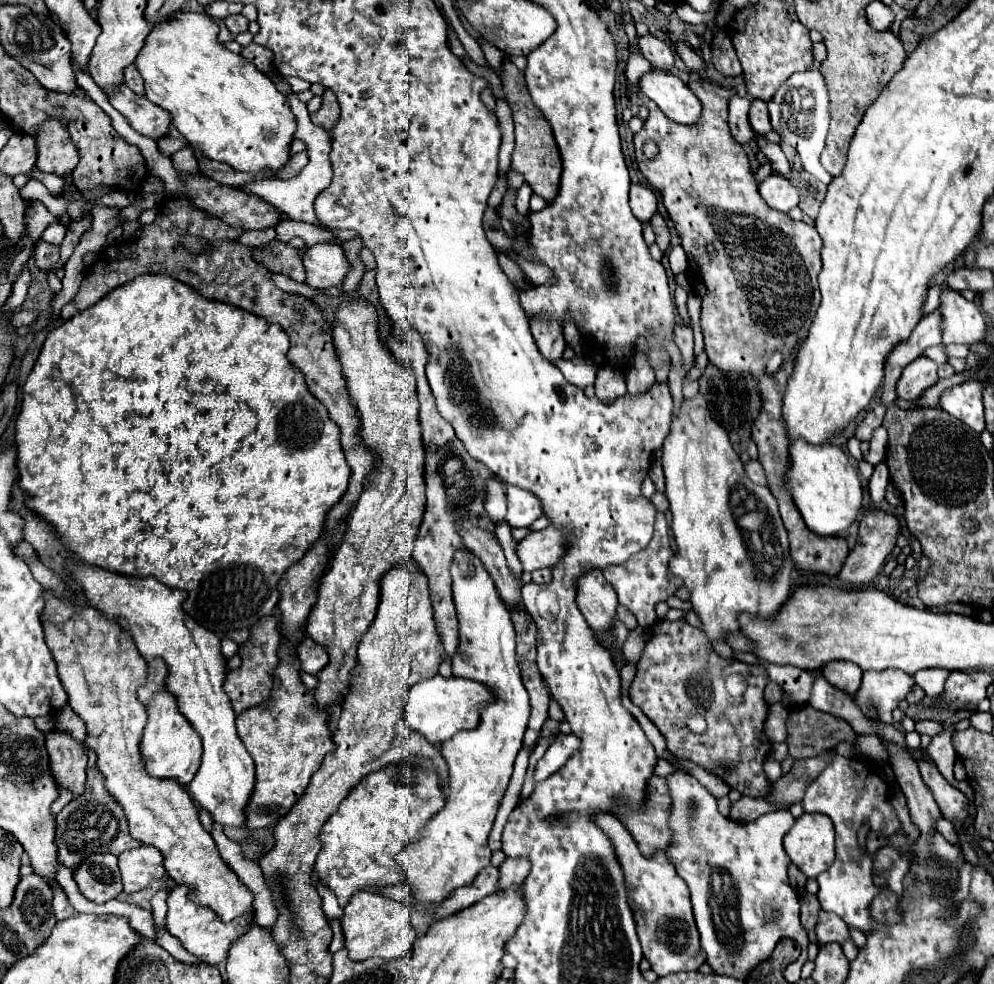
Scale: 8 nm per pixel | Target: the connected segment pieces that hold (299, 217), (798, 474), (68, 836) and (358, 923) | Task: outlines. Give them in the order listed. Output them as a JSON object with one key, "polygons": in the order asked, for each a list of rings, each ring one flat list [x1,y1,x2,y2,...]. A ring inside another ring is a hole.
{"polygons":[[[296,93,288,95,288,101,290,101,290,105,292,105,292,109,294,109,294,113,296,113,296,117,298,117,298,133,296,133,296,137,302,139,302,141,308,145,310,163,308,163,296,177,292,177,292,179,286,179,286,181,284,181,284,179,260,179,260,181,256,179,256,181,252,181,252,183,242,185,240,189,248,191,248,193,252,193,252,195,256,195,256,197,262,197,264,201,272,203,276,209,280,209,282,213,286,213,286,215,288,215,290,219,294,219,294,221,314,223,314,225,318,225,318,227,334,233,332,229,328,229,326,225,322,225,322,223,316,219,316,211,314,211,314,201,316,201,316,197,332,183,332,163,330,163,330,157,328,157,330,151,332,151,330,133,328,133,326,129,322,129,322,127,316,127,316,125,310,121,310,113,308,113,308,109,306,109,306,103,302,103,302,101,296,97]],[[794,439,788,445,790,469,786,471,786,485,792,495,796,509,800,511,804,523,818,535,838,535,848,529,852,521,858,517,862,507,862,487,858,473,848,461,846,453,832,445,812,445,804,439]],[[88,769,88,783,86,793,82,793,82,801,70,801,60,815,56,817,56,847,58,847,58,861,68,867,70,871,78,869,78,865,96,853,112,853,120,855,142,843,130,837,128,821,120,803,106,791,104,775,96,769]],[[358,891,352,895,350,903,344,907,344,915,340,917,342,933,344,933,344,947,352,961,366,961,370,957,380,959,398,959,406,955,414,941,416,933,408,921,408,907,404,903,386,899,382,895,370,891]]]}

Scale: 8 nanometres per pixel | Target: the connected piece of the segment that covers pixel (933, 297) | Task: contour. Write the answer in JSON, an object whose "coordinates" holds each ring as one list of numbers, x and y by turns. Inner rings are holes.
{"coordinates":[[945,283,934,285,928,290,927,299,923,307,924,315,932,313,939,307,942,289,945,289]]}

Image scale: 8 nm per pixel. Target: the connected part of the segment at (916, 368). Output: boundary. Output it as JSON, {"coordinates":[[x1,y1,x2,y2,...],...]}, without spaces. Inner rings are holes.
{"coordinates":[[926,355,914,359,910,365,904,367,904,371,896,383,896,397,904,399,904,401,916,399,924,389,932,387,938,381,936,369,938,369,938,365,932,359,928,359]]}

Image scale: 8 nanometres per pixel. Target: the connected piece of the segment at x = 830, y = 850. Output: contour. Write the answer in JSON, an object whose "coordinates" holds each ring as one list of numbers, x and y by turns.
{"coordinates":[[804,813,784,837,792,863,806,875,818,877,834,861,834,825,822,813]]}

